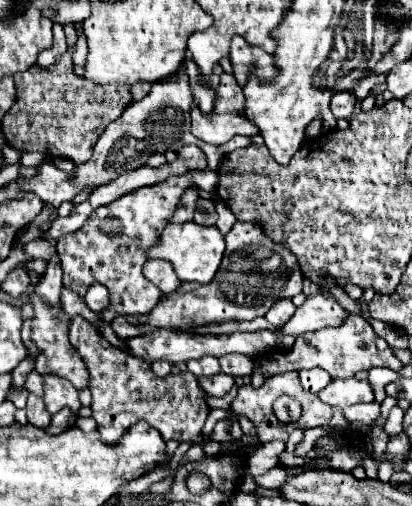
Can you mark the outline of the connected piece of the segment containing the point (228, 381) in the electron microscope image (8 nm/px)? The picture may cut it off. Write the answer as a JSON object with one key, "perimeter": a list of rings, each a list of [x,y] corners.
{"perimeter":[[[218,372],[216,376],[208,376],[208,378],[204,378],[204,380],[198,378],[198,384],[200,384],[200,388],[204,388],[204,392],[210,394],[210,396],[224,396],[224,394],[228,394],[228,392],[232,390],[234,378],[228,376],[228,374],[224,374],[224,372]]]}

